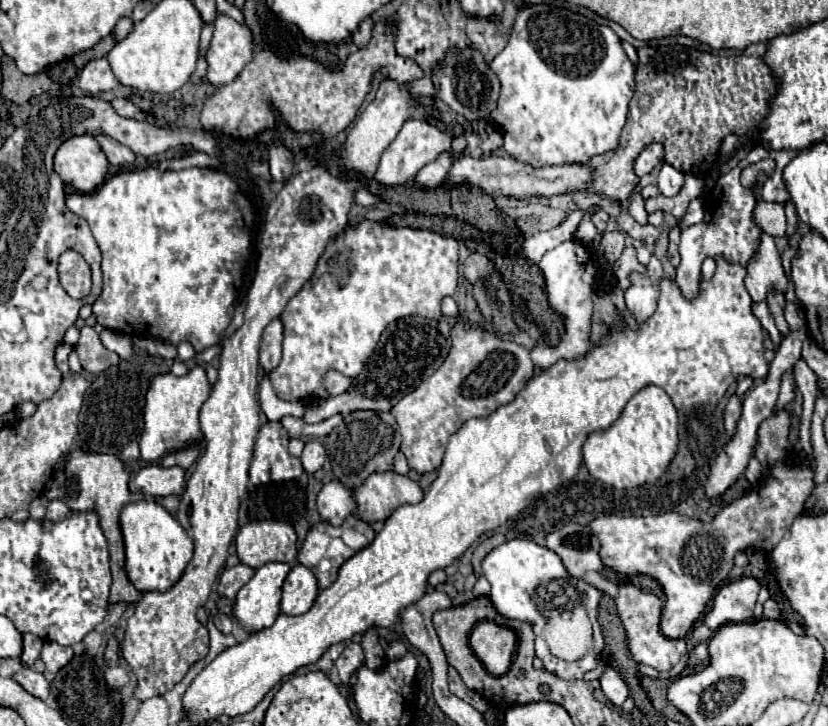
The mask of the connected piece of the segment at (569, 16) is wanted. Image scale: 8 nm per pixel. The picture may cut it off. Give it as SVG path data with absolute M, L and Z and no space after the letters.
M529 6L519 12L507 48L489 66L501 80L501 96L491 120L505 128L503 148L515 160L531 166L575 164L617 146L635 90L635 66L609 26L599 26L563 6Z

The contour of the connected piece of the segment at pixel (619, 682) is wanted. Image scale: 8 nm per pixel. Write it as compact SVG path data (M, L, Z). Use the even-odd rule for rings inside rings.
M607 668L605 676L601 678L601 690L605 692L607 700L613 702L615 706L621 706L625 702L625 698L629 696L629 690L627 690L625 680L613 668Z

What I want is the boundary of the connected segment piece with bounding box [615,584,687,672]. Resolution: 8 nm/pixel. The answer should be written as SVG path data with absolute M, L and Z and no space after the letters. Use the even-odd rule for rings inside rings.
M625 584L625 586L619 586L619 598L615 600L615 604L617 604L619 618L627 630L627 642L633 658L645 666L657 668L659 672L669 672L681 660L687 648L685 648L685 640L671 640L661 632L661 626L659 626L661 600L655 594L647 594L639 590L633 584Z

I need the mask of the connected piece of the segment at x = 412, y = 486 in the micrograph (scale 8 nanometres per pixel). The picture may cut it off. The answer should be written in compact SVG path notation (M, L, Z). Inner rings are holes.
M383 472L369 476L355 492L357 514L361 520L373 524L389 518L393 510L403 504L423 500L423 490L417 482L397 472Z

